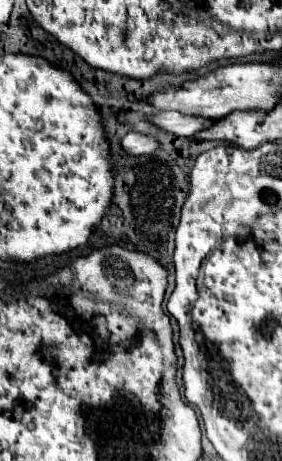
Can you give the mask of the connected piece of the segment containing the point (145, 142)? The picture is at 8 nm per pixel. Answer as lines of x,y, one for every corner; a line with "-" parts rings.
130,131
130,133
122,139
122,147
124,147
124,151
130,153
130,155
150,155
152,151
156,151
156,149
160,147
160,141
158,141
156,137

